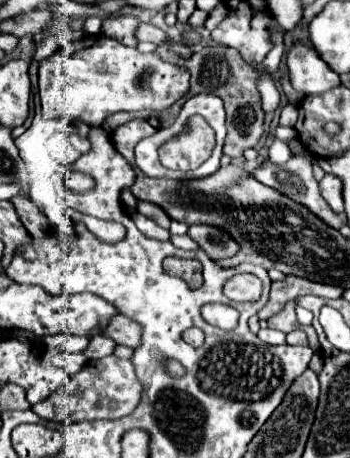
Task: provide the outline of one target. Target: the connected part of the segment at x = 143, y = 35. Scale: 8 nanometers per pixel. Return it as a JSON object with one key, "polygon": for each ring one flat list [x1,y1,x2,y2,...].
{"polygon":[[139,23,139,27,135,29,135,37,137,37,137,41,153,41,157,45,161,45,165,39,169,39,165,31,157,29,151,23]]}

